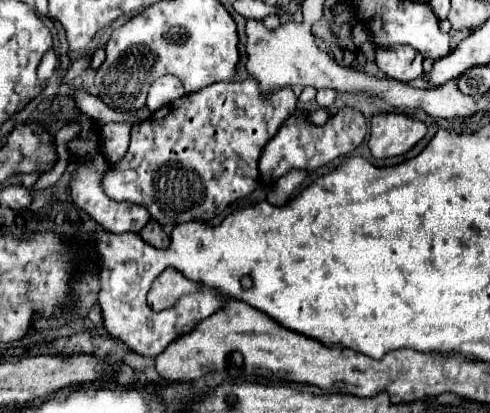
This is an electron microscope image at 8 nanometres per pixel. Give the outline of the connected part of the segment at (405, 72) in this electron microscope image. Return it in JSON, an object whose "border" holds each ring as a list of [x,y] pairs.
{"border":[[[408,45],[376,49],[376,65],[382,69],[382,73],[386,77],[398,79],[402,83],[410,83],[424,75],[422,61],[424,61],[424,57]]]}

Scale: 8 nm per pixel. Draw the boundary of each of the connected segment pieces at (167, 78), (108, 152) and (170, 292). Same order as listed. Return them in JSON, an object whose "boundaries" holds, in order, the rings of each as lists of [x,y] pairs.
{"boundaries":[[[[164,75],[160,79],[156,79],[148,91],[148,99],[146,99],[146,107],[154,113],[160,107],[172,103],[172,99],[182,97],[186,91],[180,83],[180,79],[176,79],[174,75]]],[[[108,123],[104,129],[106,129],[106,131],[100,133],[100,137],[102,137],[102,141],[104,141],[104,143],[100,143],[102,153],[106,155],[106,159],[108,159],[110,163],[118,163],[118,161],[124,157],[126,149],[128,149],[130,125],[126,125],[126,123],[122,123],[122,125],[118,125],[118,123]]],[[[168,267],[162,275],[154,279],[148,293],[148,305],[158,312],[169,308],[172,303],[176,303],[178,297],[184,297],[192,291],[200,291],[200,283],[190,283],[190,279],[184,279],[182,273]]]]}

